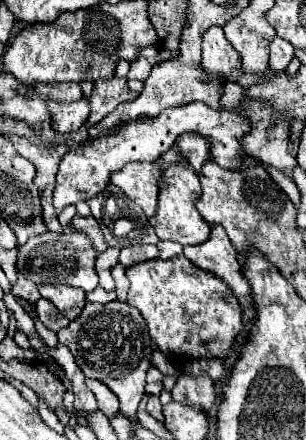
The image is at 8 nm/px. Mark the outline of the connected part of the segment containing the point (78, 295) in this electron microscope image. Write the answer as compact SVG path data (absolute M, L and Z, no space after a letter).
M39 284L41 296L57 306L57 310L69 320L77 318L85 306L85 292L65 284Z

